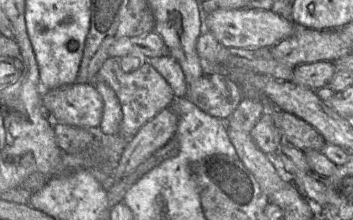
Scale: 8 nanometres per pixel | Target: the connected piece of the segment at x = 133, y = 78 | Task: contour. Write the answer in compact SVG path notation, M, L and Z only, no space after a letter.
M108 57L97 72L94 83L103 81L115 92L123 113L118 135L129 140L160 111L170 106L176 96L167 81L148 61L137 70L125 73L120 67L119 59Z

